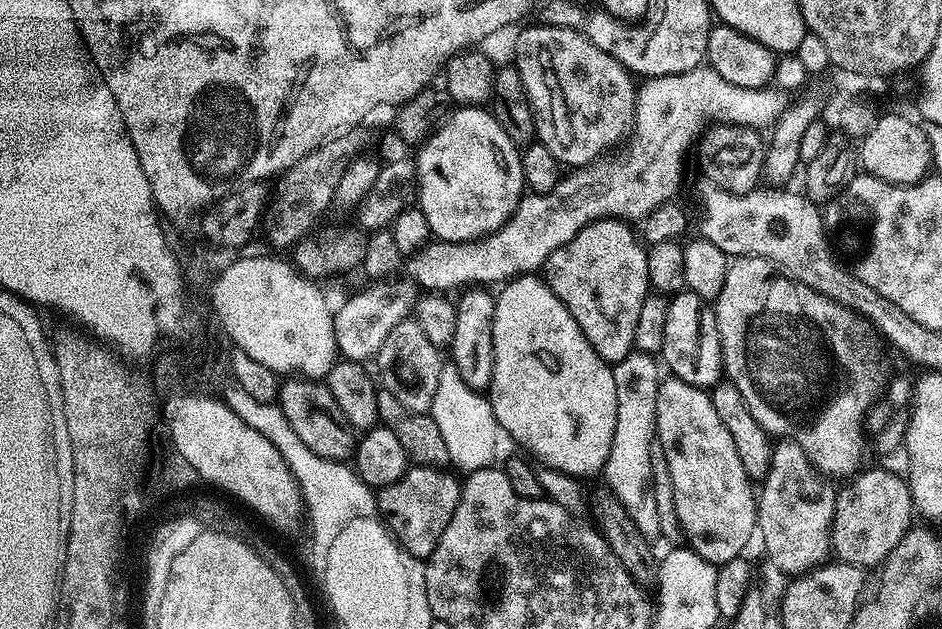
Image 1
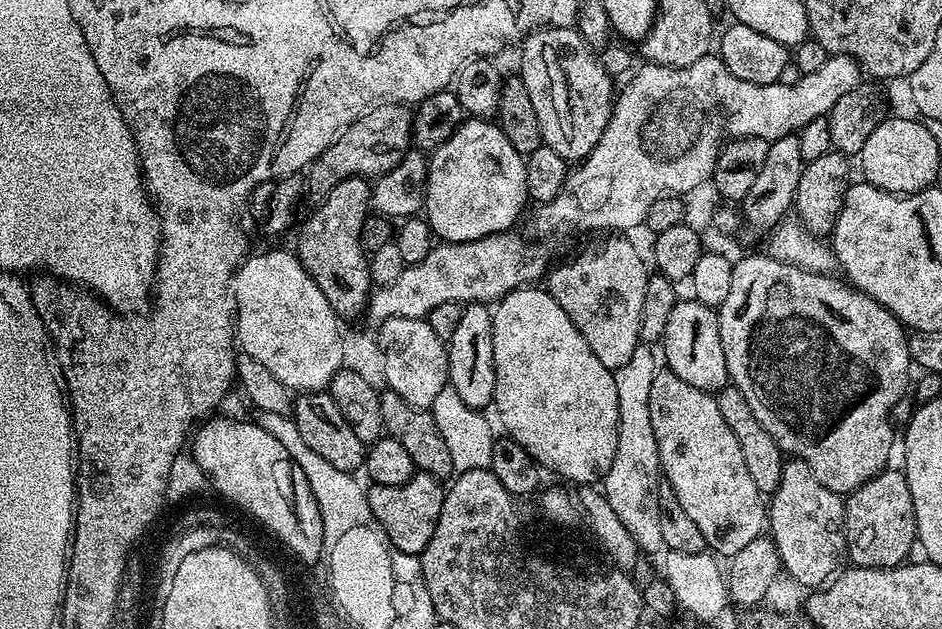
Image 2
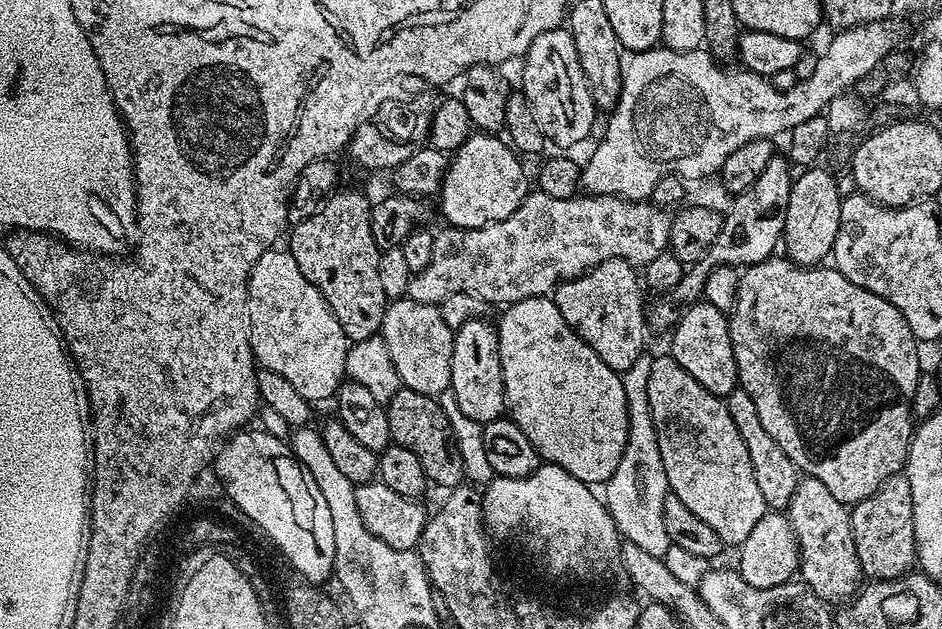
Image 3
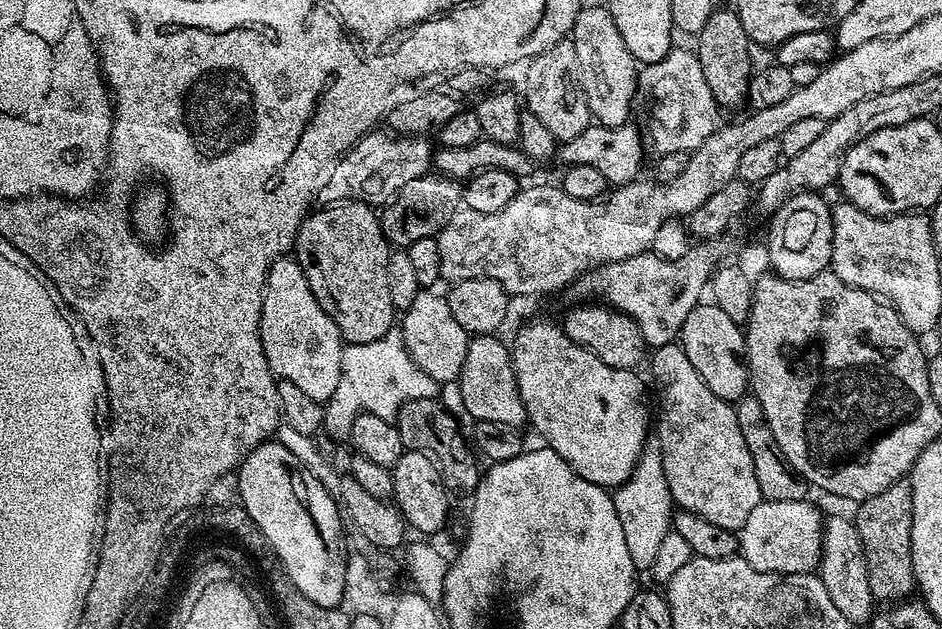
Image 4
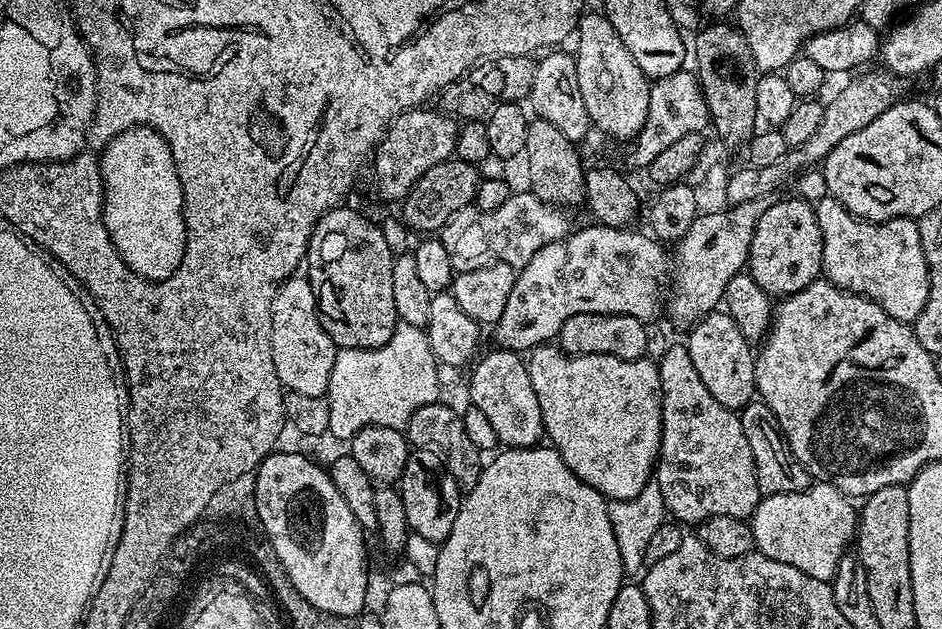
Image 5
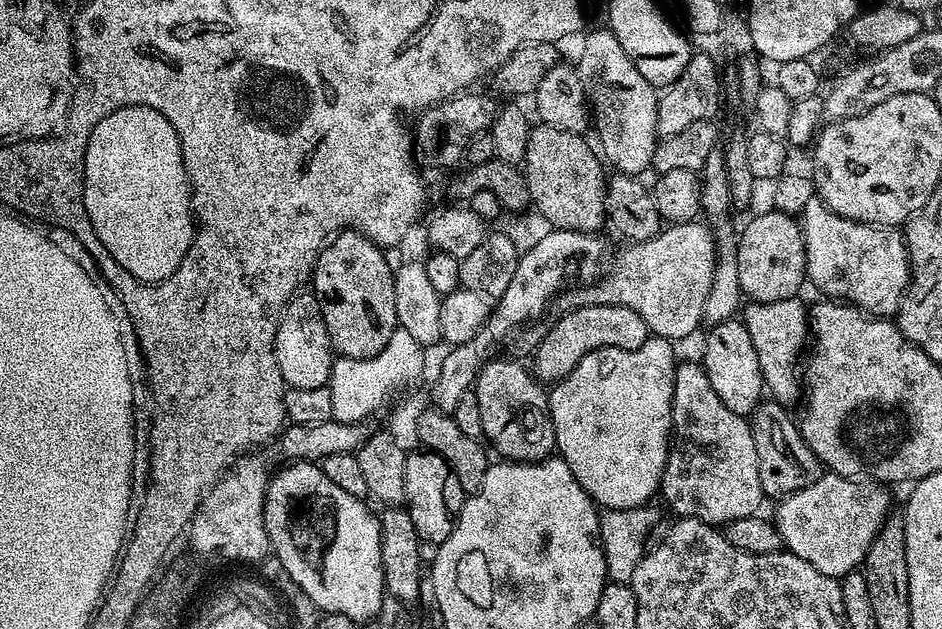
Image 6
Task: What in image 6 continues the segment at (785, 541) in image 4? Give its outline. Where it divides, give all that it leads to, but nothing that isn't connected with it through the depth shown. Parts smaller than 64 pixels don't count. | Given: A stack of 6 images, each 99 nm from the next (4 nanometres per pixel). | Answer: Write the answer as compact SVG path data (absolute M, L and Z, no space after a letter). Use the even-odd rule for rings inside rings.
M825 471L810 486L783 497L774 523L783 547L822 574L843 578L863 565L880 527L890 515L892 496L883 483Z

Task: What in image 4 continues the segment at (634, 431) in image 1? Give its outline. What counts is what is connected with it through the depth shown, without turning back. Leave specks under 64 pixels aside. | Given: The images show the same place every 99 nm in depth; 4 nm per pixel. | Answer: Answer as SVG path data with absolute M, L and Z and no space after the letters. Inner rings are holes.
M649 439L644 446L644 453L639 462L634 466L630 478L625 484L620 485L611 493L614 502L614 510L618 510L618 522L622 522L622 531L626 534L626 550L630 550L630 558L636 564L637 569L652 568L656 563L658 546L662 544L662 538L673 527L674 505L672 495L666 486L666 470L662 470L662 450L659 439Z

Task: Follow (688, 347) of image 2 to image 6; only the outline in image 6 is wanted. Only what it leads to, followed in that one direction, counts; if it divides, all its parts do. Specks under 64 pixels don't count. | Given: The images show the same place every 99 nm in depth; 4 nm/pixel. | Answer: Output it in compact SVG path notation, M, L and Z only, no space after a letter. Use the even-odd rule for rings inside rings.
M743 319L723 320L720 324L711 325L707 331L702 363L706 378L710 378L710 386L714 386L714 394L722 398L726 410L734 410L734 414L745 418L751 417L765 399L766 389L762 370L758 366L758 353L754 351Z

